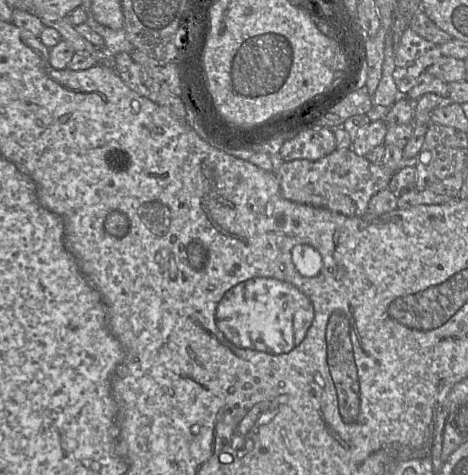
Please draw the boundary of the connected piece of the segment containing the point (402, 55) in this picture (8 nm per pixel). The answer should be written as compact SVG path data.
M408 26L400 39L393 71L399 95L406 96L420 74L441 56L440 45L426 40Z

